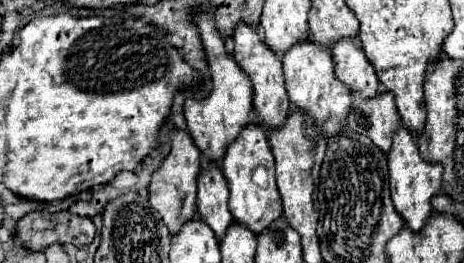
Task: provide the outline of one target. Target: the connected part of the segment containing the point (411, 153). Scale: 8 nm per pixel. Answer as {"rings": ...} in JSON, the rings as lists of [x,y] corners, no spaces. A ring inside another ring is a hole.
{"rings":[[[401,124],[397,132],[393,132],[393,144],[387,154],[389,160],[389,186],[391,186],[391,200],[403,220],[413,228],[421,230],[425,220],[431,216],[431,196],[441,192],[441,164],[425,164],[421,154],[417,152],[417,144],[413,134]]]}

